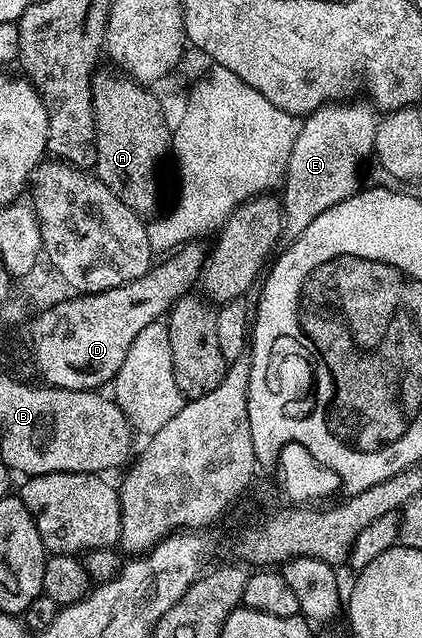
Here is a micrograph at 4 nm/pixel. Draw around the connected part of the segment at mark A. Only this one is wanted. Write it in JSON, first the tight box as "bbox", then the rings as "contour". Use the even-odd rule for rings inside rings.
{"bbox":[90,71,172,214],"contour":[[[95,71],[90,81],[98,155],[96,175],[99,180],[105,182],[108,190],[112,190],[112,194],[116,194],[116,198],[120,198],[120,202],[124,202],[124,206],[136,213],[147,214],[146,212],[152,211],[158,204],[158,171],[162,168],[162,159],[171,155],[172,128],[162,113],[161,99],[158,96],[154,97],[147,85],[131,80],[121,71],[113,71]]]}

